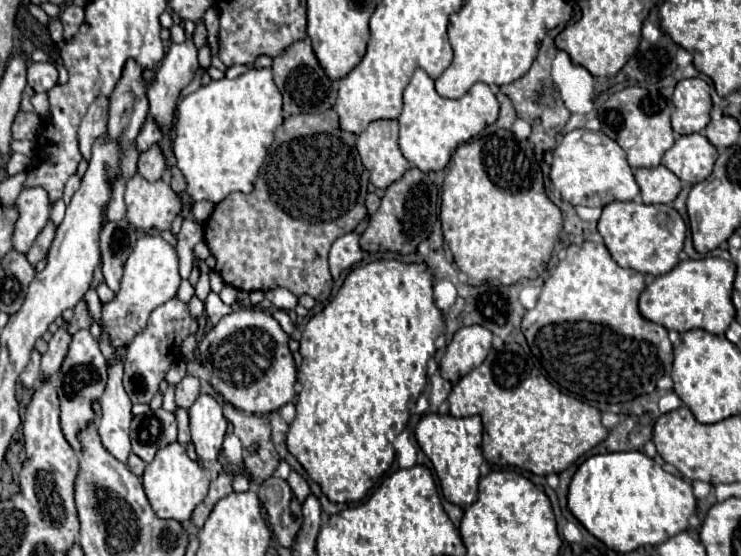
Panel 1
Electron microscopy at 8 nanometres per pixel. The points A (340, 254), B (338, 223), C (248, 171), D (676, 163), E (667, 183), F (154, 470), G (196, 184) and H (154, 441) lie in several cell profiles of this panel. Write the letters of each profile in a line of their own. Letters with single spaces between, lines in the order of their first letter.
A
B
C G
D
E
F
H

